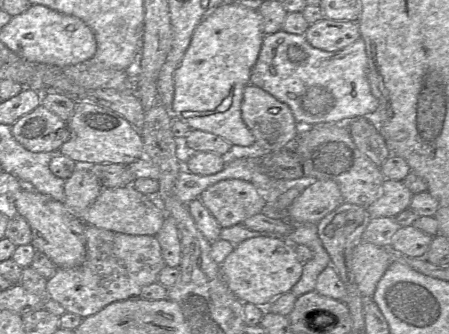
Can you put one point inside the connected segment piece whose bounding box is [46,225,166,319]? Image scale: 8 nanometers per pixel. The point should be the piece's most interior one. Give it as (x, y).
(117, 266)

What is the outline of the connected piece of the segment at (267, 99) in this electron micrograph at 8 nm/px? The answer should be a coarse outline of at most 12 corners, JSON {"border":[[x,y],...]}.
{"border":[[251,83],[241,116],[261,151],[295,142],[288,105]]}

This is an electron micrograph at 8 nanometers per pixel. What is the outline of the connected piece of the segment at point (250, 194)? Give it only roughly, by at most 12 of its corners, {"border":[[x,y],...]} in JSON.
{"border":[[221,180],[199,199],[222,228],[266,203],[252,183]]}

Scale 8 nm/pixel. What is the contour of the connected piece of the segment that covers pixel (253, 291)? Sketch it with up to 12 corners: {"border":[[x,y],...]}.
{"border":[[258,236],[220,264],[231,292],[265,308],[302,275],[294,245]]}

